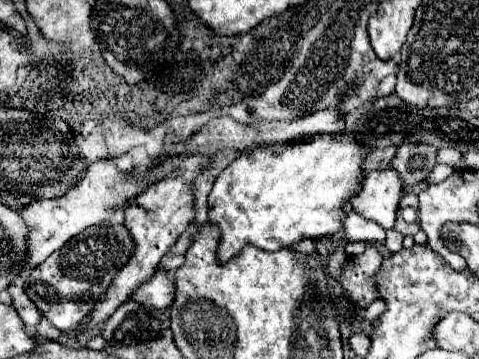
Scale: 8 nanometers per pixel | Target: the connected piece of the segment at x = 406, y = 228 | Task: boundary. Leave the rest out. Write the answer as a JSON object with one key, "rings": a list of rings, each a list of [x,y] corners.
{"rings":[[[398,212],[398,220],[396,220],[394,230],[396,230],[396,232],[400,232],[402,236],[414,236],[414,234],[420,230],[420,226],[418,226],[418,222],[412,222],[412,224],[404,222],[404,218],[402,218],[402,216],[400,216],[400,212]]]}

